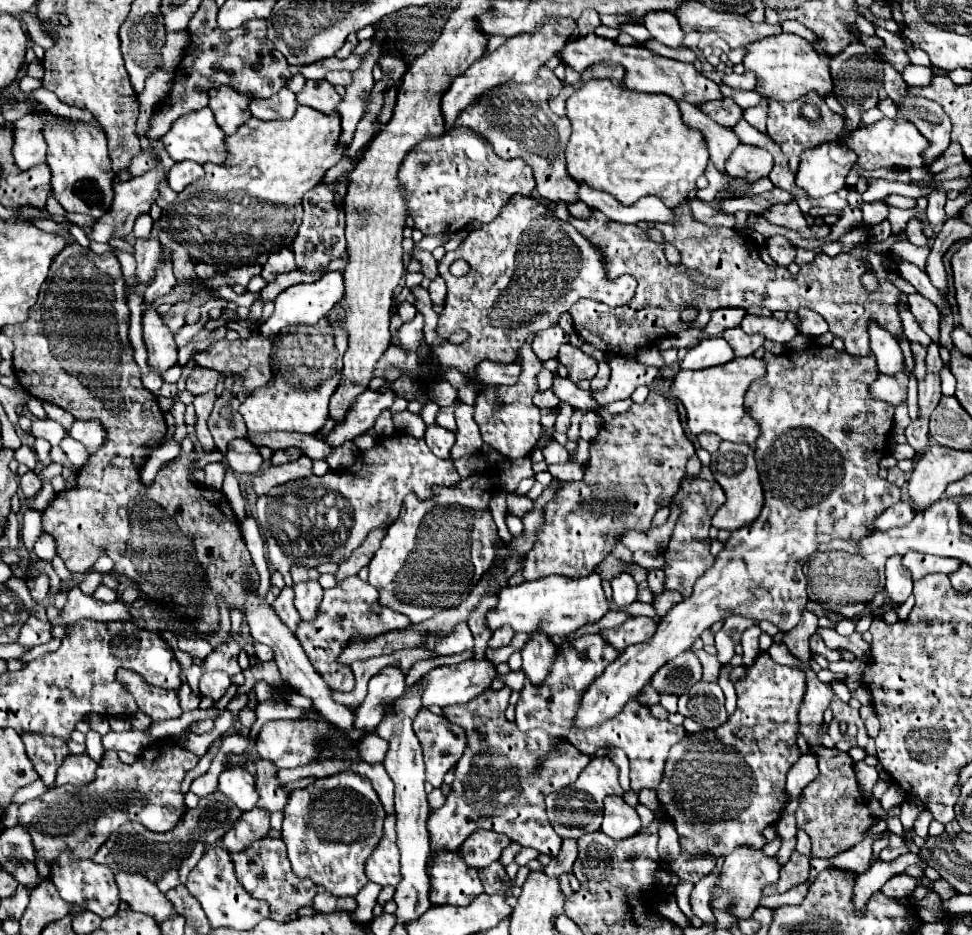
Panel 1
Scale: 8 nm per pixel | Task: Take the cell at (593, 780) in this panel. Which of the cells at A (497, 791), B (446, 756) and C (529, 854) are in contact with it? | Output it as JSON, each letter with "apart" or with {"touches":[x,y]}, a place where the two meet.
{"A":{"touches":[560,790]},"B":"apart","C":"apart"}

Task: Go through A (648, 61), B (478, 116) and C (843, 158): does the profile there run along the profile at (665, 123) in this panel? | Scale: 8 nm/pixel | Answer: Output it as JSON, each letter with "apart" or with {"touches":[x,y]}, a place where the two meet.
{"A":{"touches":[648,93]},"B":{"touches":[569,137]},"C":"apart"}

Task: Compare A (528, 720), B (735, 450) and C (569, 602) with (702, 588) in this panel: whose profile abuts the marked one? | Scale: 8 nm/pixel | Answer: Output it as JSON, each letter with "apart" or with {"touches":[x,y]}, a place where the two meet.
{"A":{"touches":[589,686]},"B":{"touches":[762,492]},"C":"apart"}

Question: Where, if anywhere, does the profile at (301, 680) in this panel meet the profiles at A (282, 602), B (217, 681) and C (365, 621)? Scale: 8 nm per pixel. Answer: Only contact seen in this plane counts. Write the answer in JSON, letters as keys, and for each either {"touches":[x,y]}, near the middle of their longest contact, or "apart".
{"A":{"touches":[281,620]},"B":"apart","C":{"touches":[312,662]}}

